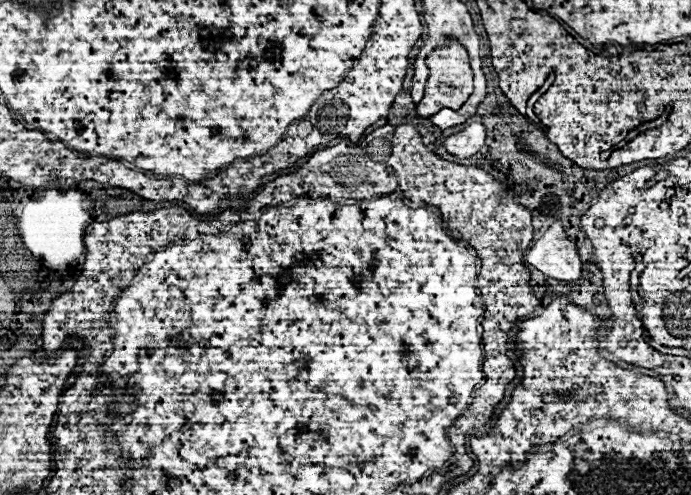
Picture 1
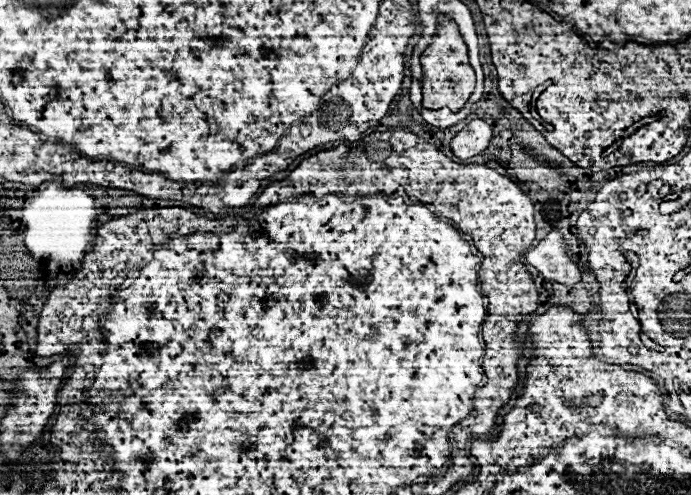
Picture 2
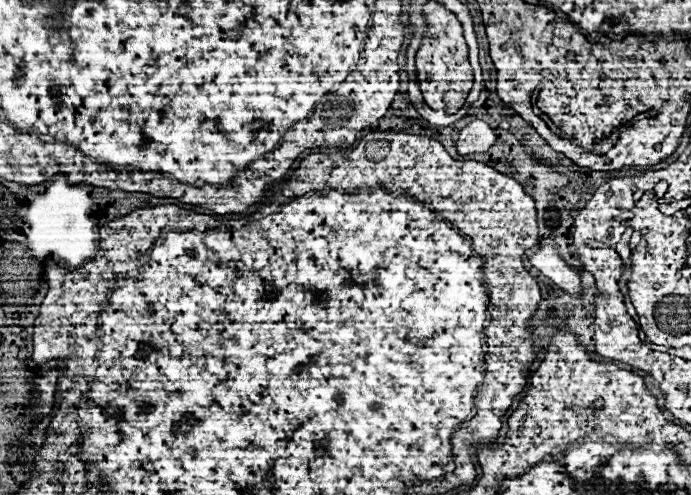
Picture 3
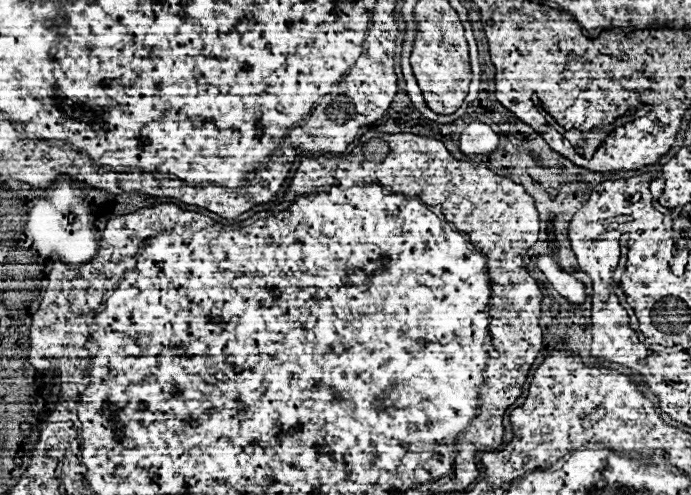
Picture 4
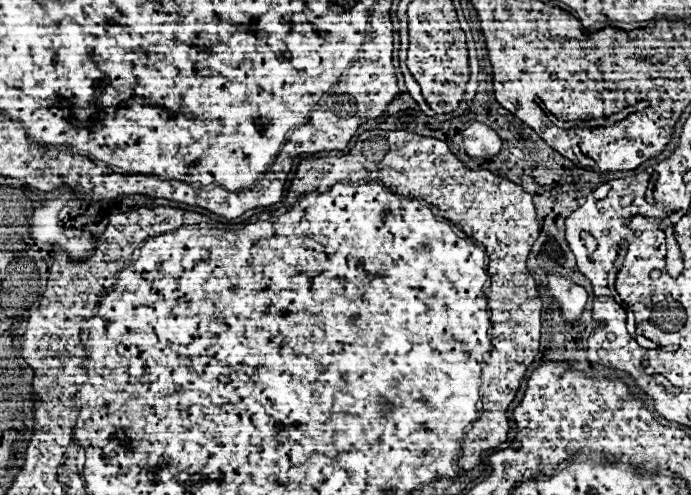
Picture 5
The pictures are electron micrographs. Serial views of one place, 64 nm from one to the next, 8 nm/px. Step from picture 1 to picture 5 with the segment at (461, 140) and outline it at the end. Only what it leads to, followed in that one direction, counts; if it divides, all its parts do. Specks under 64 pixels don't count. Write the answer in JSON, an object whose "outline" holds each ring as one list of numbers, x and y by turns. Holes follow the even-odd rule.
{"outline":[[472,122,464,132,464,148,472,158,490,158,500,152,502,138,486,124]]}

